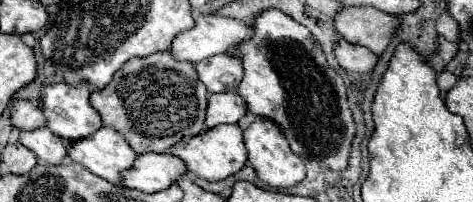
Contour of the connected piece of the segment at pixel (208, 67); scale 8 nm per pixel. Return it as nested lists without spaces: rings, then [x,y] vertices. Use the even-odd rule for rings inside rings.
[[[229,51],[223,55],[213,55],[213,57],[197,63],[195,69],[209,93],[235,91],[243,77],[241,59]]]

